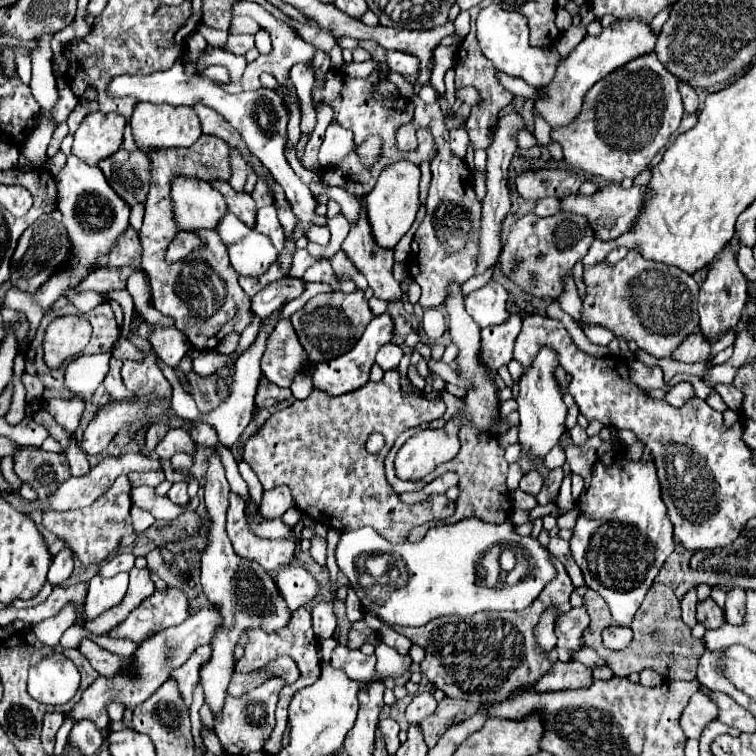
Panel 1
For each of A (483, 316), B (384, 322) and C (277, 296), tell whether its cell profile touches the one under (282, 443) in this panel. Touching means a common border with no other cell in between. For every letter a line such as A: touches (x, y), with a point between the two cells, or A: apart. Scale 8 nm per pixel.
A: apart
B: touches (339, 394)
C: apart

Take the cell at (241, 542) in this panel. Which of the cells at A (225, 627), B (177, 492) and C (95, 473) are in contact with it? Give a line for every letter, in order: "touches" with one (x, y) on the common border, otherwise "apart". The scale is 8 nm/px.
A: touches (232, 542)
B: apart
C: apart

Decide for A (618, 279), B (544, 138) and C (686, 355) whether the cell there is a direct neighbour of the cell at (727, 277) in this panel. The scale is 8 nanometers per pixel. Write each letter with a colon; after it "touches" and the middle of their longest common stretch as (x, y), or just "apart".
A: touches (697, 308)
B: apart
C: touches (702, 334)

